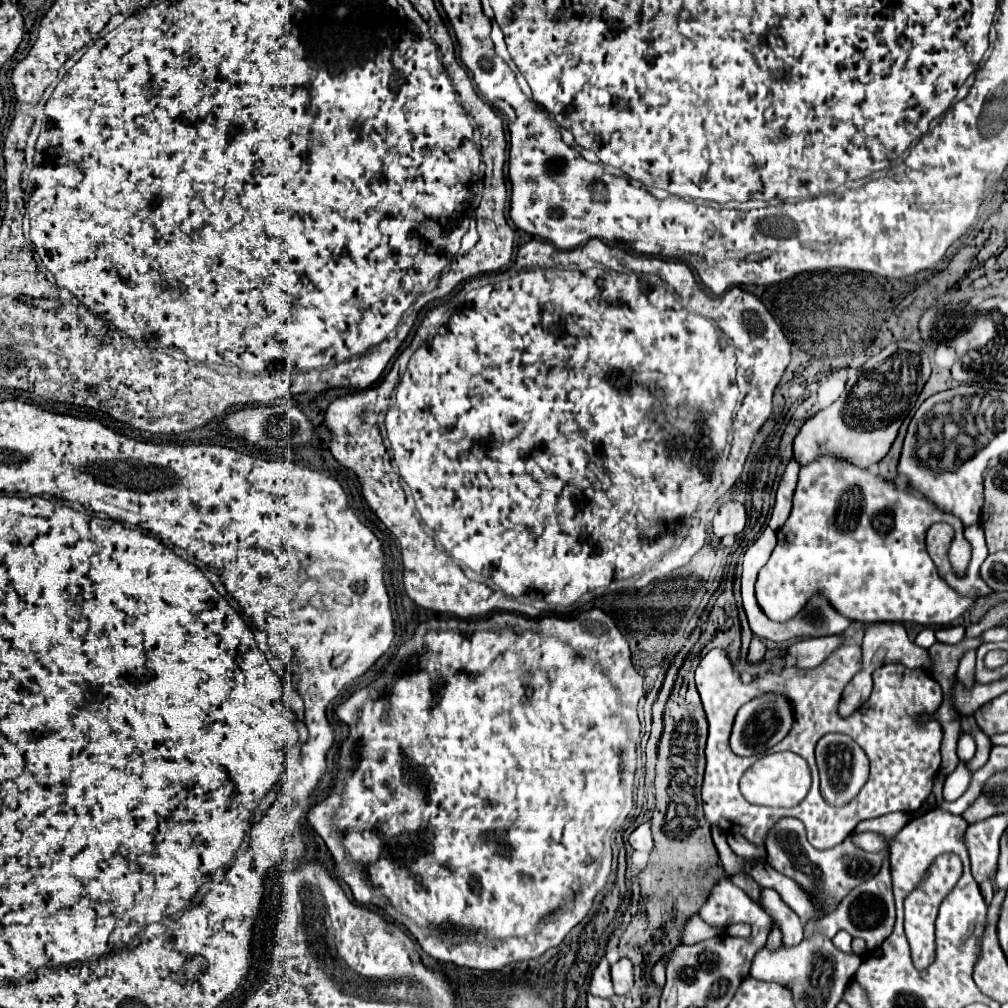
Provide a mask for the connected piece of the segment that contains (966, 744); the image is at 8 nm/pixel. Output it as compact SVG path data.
M962 734L960 740L958 740L958 758L968 762L972 756L974 756L974 750L976 750L976 744L974 744L974 738L970 734Z

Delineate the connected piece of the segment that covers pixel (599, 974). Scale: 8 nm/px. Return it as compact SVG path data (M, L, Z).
M606 956L596 964L596 968L592 970L592 976L590 976L590 992L594 996L600 996L600 998L612 998L614 996L614 988L612 988L612 980L608 976L608 960Z

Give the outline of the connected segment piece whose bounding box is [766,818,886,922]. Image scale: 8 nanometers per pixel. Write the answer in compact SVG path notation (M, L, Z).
M784 818L776 822L776 826L766 838L766 852L770 852L770 860L774 860L774 868L780 870L780 874L786 874L800 888L804 888L804 892L814 896L814 904L820 910L812 918L812 922L822 920L852 888L856 888L864 880L870 880L874 874L878 874L880 864L886 858L886 850L880 850L874 854L862 852L850 842L850 836L844 840L844 844L838 844L836 848L820 852L808 844L804 826L796 818Z

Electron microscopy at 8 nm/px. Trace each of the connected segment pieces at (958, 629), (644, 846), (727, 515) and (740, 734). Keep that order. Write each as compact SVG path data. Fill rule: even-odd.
M950 626L936 630L936 640L944 644L958 644L964 638L964 626Z
M650 822L640 824L632 834L630 834L630 844L634 850L642 850L642 852L650 852L654 842L652 842L652 834L650 834Z
M726 502L720 506L718 514L714 516L714 534L740 534L746 526L746 508L740 502Z
M764 694L764 696L754 698L752 702L744 704L738 710L734 730L732 730L732 736L730 736L730 746L740 756L762 754L762 752L770 750L774 744L778 744L788 734L790 726L792 726L790 702L780 694Z

